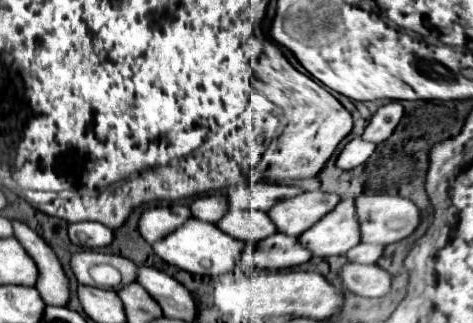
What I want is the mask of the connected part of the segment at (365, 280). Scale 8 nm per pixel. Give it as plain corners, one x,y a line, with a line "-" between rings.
345,264
343,286
359,296
381,298
391,292
391,274
377,264

